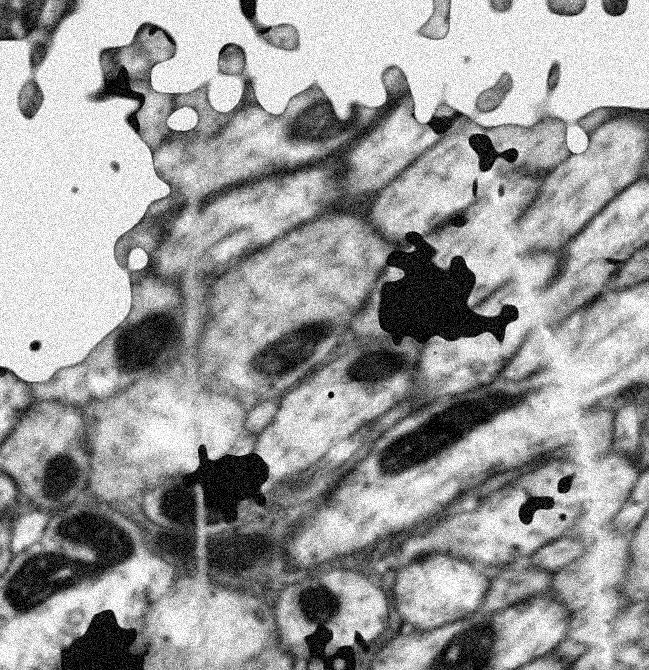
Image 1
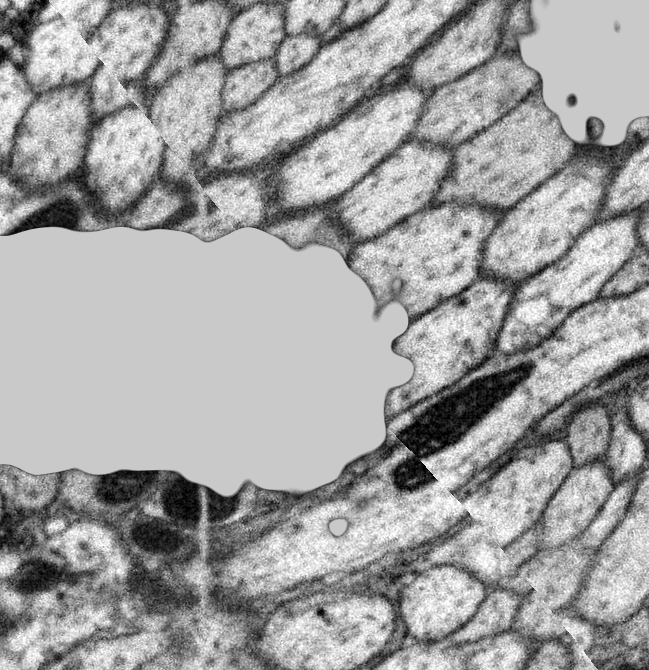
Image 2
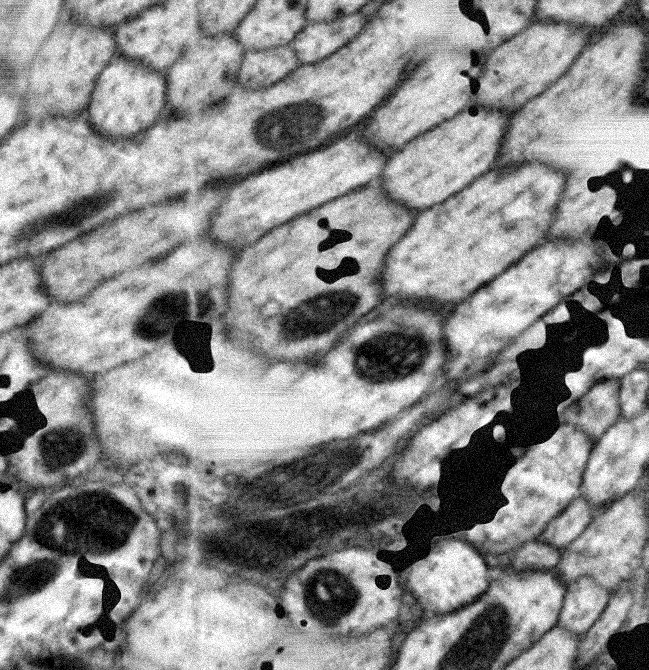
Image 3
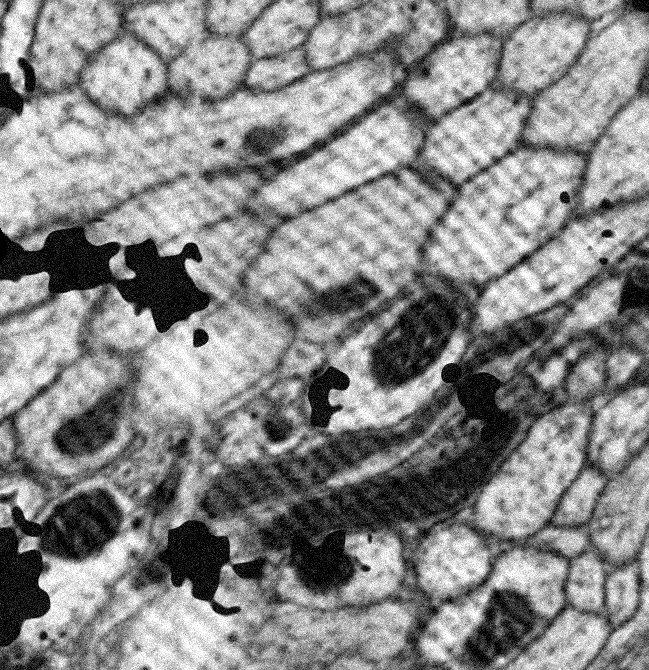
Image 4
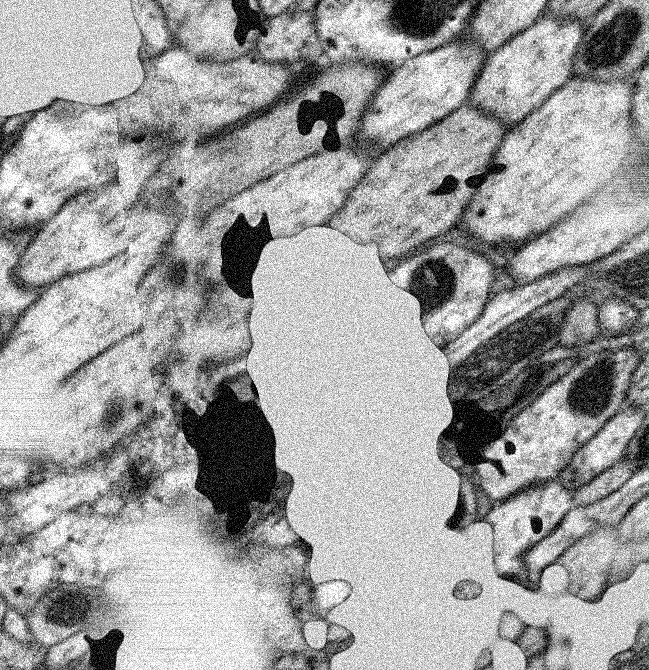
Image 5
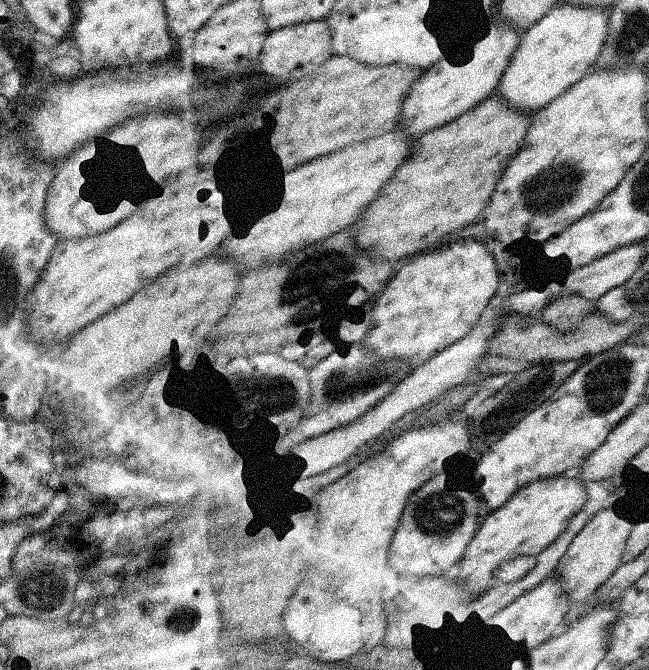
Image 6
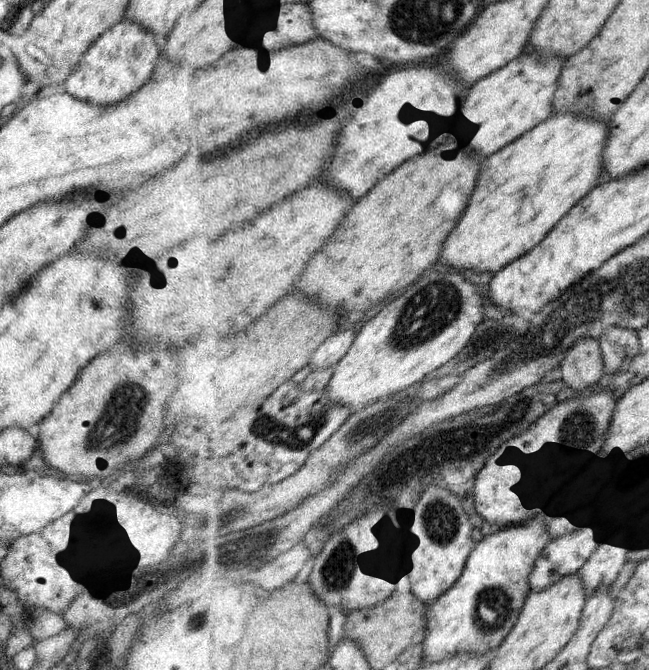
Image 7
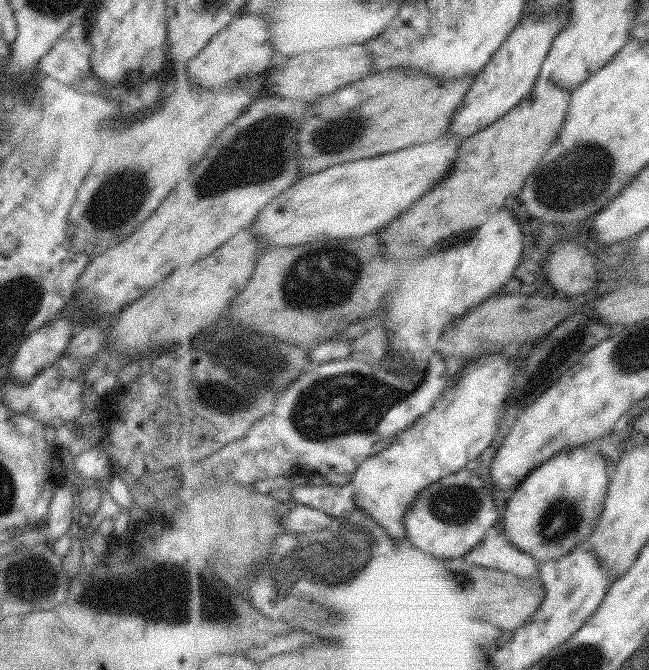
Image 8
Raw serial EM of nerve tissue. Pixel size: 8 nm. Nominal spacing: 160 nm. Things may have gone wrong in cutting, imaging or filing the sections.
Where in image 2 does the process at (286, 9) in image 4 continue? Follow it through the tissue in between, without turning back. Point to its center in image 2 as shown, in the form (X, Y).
(257, 35)

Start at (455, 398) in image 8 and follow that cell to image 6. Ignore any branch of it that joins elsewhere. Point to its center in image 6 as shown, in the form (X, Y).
(360, 515)

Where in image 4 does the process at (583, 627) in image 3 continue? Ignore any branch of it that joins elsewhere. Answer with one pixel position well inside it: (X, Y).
(586, 591)

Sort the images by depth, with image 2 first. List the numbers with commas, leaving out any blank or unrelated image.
2, 1, 3, 4, 7, 5, 6, 8

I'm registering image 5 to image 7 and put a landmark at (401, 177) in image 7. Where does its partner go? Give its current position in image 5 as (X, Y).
(381, 165)

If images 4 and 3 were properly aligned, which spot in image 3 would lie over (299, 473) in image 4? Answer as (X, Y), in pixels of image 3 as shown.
(298, 479)

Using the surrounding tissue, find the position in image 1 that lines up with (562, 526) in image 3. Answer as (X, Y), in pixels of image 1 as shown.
(576, 535)

